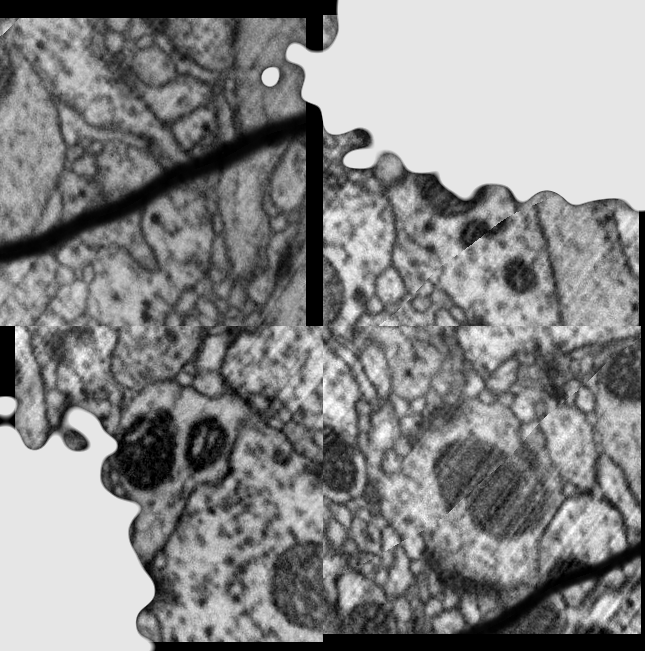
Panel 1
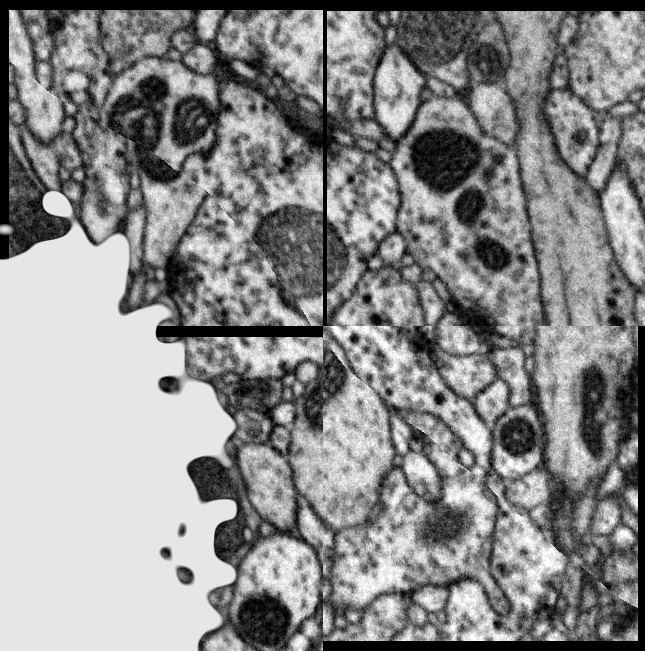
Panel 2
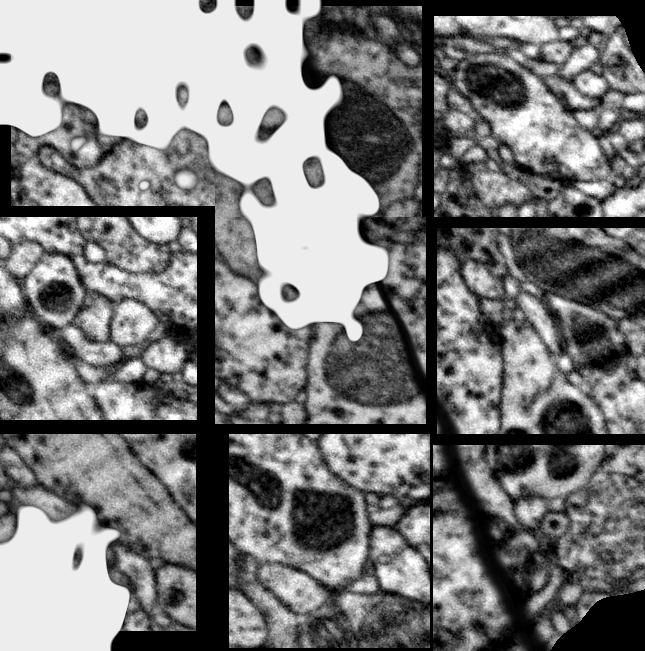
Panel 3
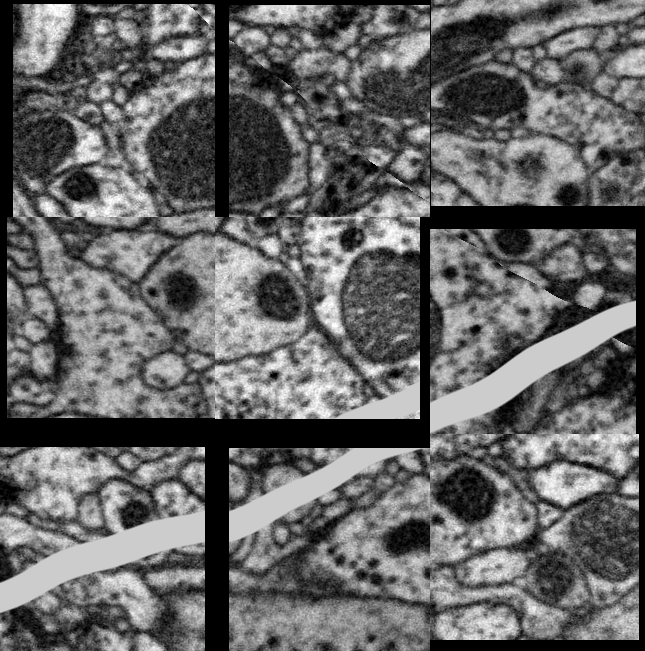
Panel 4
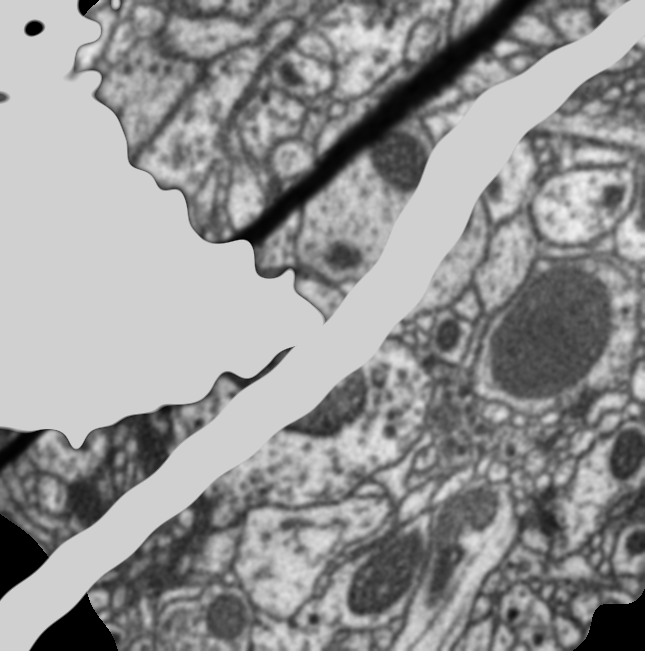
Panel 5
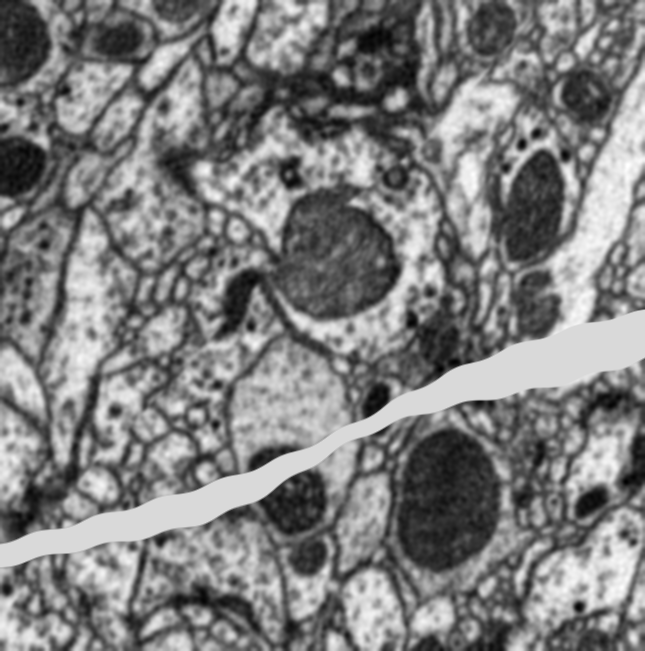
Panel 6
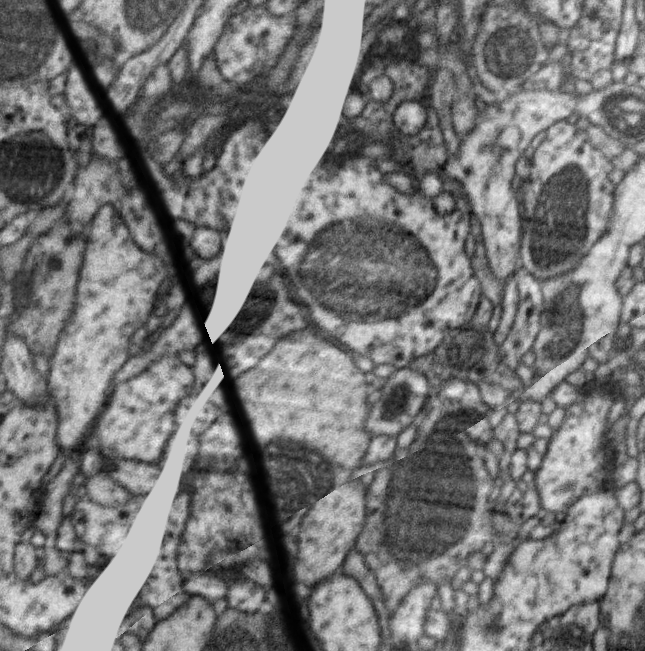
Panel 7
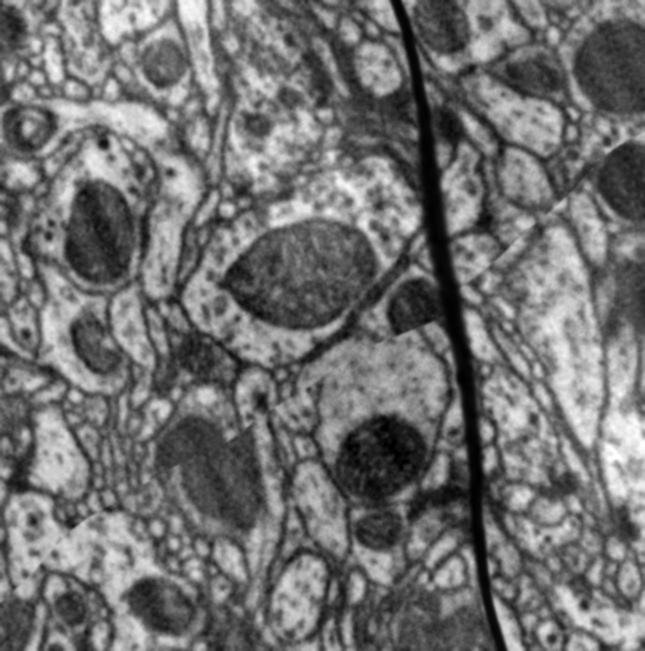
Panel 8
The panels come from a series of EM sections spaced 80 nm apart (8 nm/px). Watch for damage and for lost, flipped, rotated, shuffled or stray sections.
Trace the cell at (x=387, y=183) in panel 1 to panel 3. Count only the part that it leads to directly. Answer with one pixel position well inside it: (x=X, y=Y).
(x=399, y=570)

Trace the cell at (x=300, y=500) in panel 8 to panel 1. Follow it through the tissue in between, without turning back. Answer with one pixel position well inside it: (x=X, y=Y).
(x=574, y=447)

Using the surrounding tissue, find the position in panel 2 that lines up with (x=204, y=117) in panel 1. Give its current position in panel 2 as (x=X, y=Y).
(x=501, y=386)

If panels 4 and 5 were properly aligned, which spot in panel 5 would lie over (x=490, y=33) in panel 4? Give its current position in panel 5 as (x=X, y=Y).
(x=425, y=628)

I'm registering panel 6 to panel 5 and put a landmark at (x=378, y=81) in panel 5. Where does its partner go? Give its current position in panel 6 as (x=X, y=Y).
(x=147, y=561)

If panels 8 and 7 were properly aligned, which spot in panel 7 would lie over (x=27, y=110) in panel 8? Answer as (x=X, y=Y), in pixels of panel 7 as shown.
(x=640, y=100)

